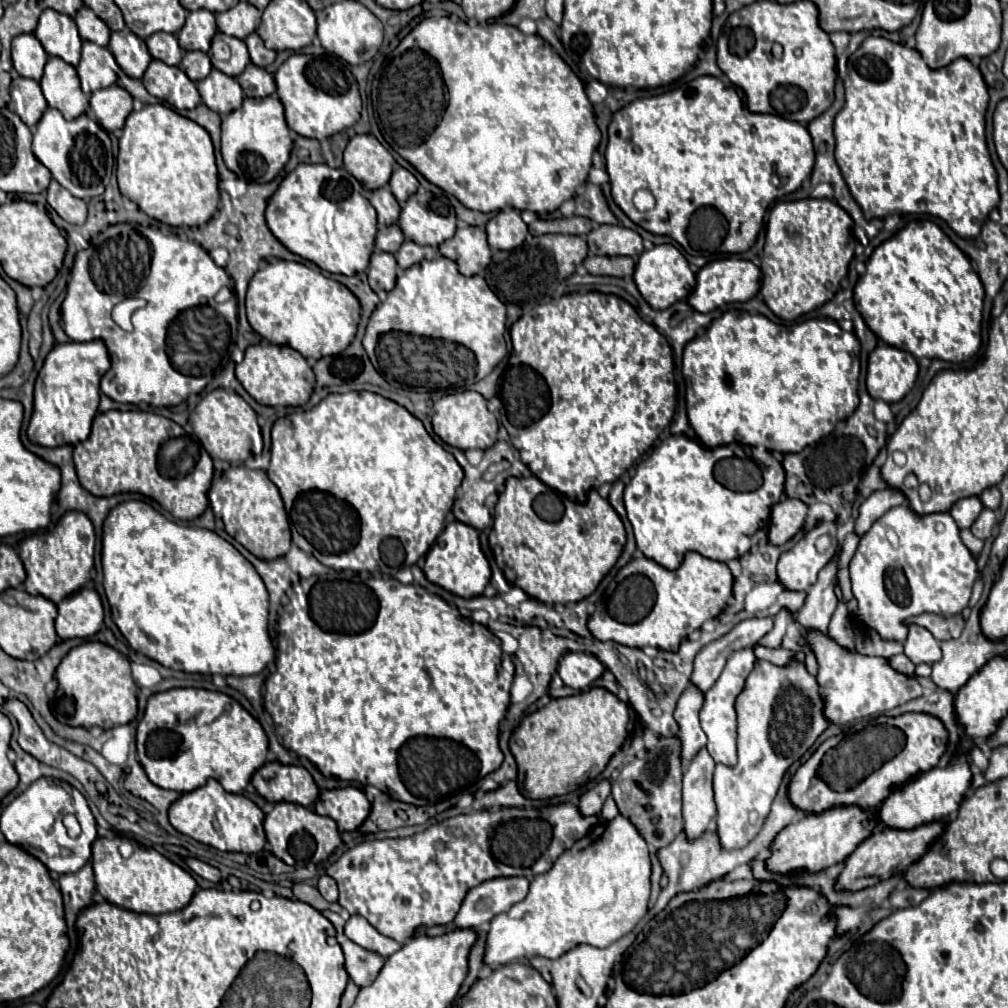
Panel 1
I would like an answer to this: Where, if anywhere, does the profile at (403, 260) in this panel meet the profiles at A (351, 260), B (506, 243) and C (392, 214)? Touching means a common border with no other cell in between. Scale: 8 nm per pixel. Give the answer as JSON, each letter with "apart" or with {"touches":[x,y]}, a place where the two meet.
{"A":"apart","B":"apart","C":"apart"}

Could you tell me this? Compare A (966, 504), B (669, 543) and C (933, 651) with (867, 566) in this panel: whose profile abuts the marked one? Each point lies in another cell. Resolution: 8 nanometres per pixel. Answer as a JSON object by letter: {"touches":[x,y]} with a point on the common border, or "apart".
{"A":{"touches":[954,520]},"B":"apart","C":{"touches":[907,633]}}

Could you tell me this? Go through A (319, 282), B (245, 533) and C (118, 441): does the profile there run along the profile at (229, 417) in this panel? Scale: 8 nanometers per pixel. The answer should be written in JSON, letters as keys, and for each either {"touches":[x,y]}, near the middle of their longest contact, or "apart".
{"A":"apart","B":{"touches":[236,463]},"C":{"touches":[203,446]}}

